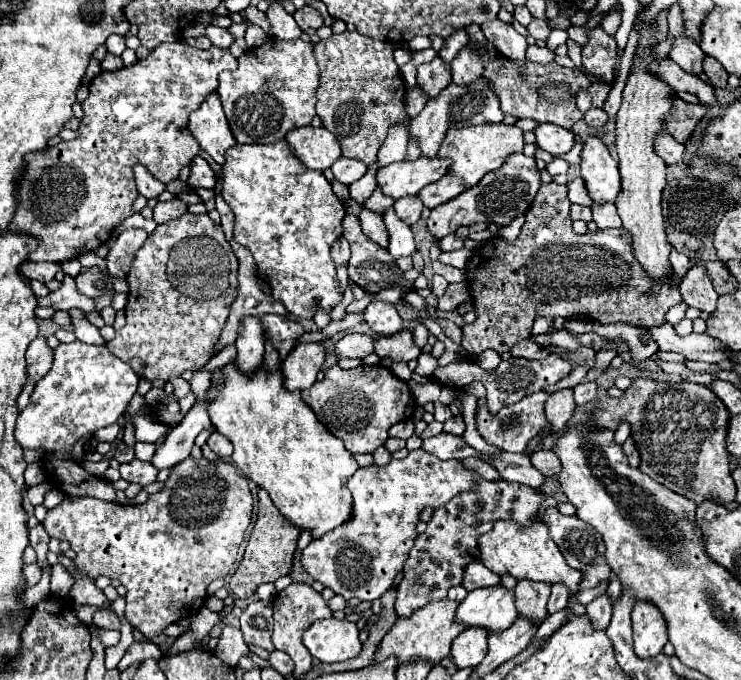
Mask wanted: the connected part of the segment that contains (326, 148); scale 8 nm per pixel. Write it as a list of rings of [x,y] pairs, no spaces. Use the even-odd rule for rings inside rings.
[[[308,125],[308,127],[294,129],[286,135],[286,141],[288,141],[290,149],[294,151],[294,155],[310,169],[324,171],[336,159],[342,157],[338,139],[324,127],[316,129],[316,127]]]

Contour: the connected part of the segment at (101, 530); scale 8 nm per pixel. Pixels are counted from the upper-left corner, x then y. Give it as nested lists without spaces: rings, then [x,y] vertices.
[[[188,457],[172,467],[162,491],[152,493],[142,505],[120,505],[94,497],[64,497],[58,507],[48,511],[44,527],[50,537],[66,539],[76,551],[72,577],[86,575],[96,579],[104,575],[118,579],[126,587],[126,619],[150,639],[188,615],[188,611],[196,613],[204,605],[208,583],[230,573],[250,517],[252,495],[248,481],[232,463]]]

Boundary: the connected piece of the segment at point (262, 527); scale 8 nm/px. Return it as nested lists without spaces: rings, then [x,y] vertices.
[[[258,489],[258,515],[254,529],[250,533],[250,541],[246,545],[244,559],[236,573],[230,577],[230,589],[238,599],[248,599],[256,593],[262,583],[274,583],[278,577],[288,575],[292,571],[292,559],[296,551],[300,531],[292,523],[286,523],[286,517],[280,515],[278,507],[272,503],[270,495],[264,489]]]

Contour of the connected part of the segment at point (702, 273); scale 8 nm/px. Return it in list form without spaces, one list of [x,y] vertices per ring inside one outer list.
[[[692,267],[680,281],[680,293],[688,307],[712,313],[716,309],[718,293],[712,287],[712,279],[704,267]]]

